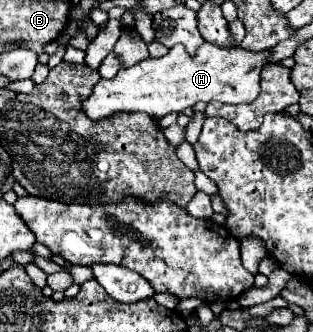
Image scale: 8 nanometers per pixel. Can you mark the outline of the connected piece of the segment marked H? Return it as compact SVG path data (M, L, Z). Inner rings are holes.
M204 42L194 56L190 56L182 44L168 50L162 58L146 58L132 68L120 70L110 80L100 80L90 98L82 104L82 110L92 120L102 120L116 112L146 112L152 118L162 118L170 112L182 112L196 102L224 102L244 104L258 98L260 72L270 58L270 50L250 52L242 46L218 48Z

